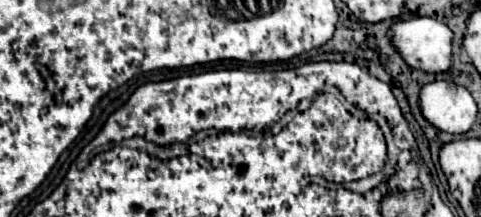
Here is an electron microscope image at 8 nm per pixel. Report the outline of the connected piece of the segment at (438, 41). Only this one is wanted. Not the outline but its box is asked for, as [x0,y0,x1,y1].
[391,16,453,74]

